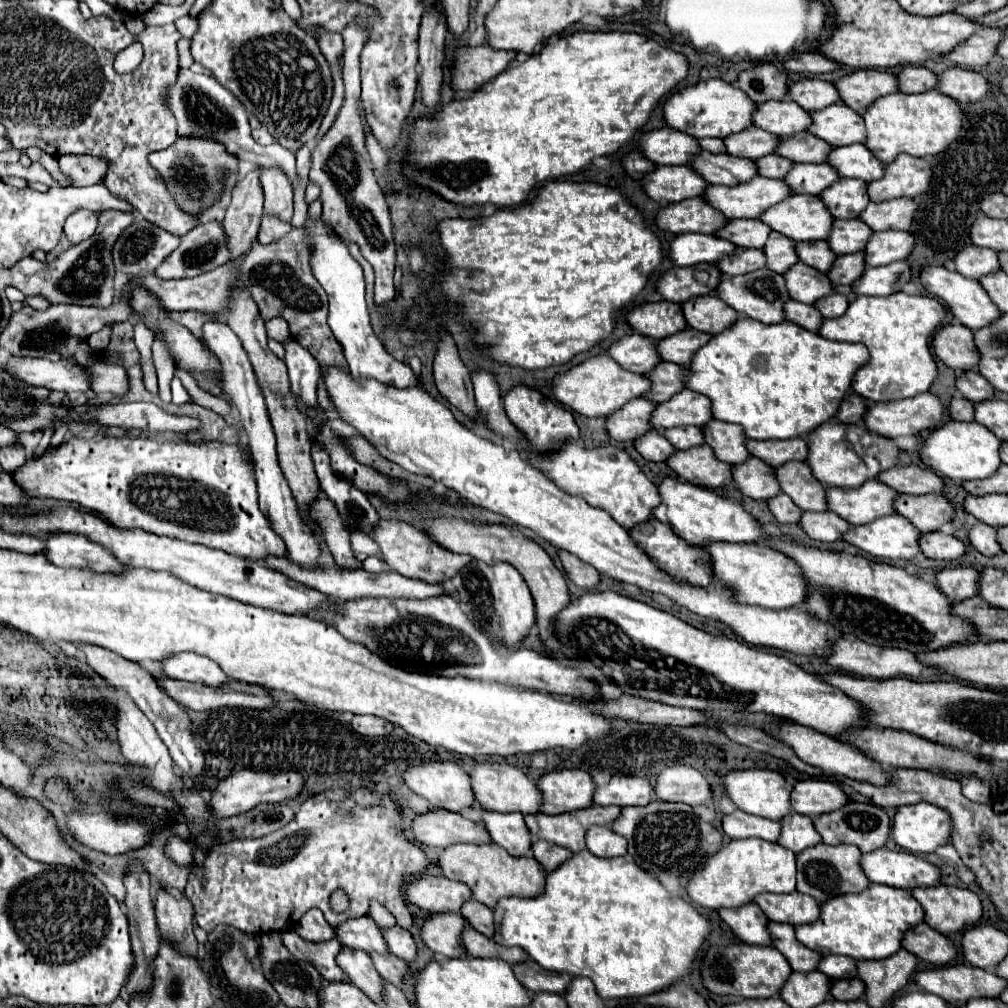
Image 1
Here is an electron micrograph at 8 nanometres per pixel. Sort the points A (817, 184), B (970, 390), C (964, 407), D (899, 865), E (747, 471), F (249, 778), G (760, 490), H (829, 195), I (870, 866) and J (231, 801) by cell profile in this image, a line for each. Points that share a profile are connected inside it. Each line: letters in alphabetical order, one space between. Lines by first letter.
A
B
C
D I
E G
F J
H

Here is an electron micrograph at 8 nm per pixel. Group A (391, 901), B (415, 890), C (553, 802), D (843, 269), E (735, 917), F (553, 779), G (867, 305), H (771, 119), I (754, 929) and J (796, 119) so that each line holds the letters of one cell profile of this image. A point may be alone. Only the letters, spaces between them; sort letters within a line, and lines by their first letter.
A
B
C F
D
E I
G
H J

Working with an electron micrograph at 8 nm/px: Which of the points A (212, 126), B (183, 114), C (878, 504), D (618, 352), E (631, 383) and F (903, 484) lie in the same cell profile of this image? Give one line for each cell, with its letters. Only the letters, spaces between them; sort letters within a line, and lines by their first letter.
A B
C
D
E
F

